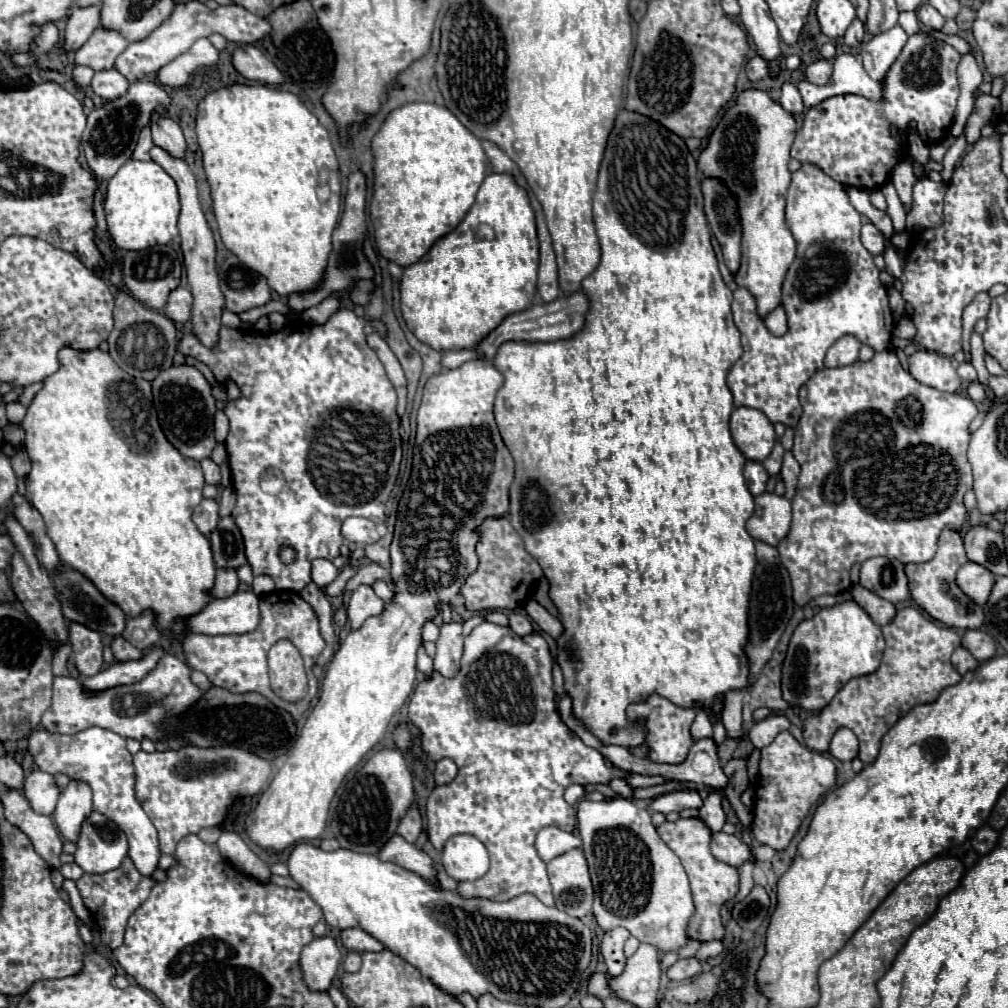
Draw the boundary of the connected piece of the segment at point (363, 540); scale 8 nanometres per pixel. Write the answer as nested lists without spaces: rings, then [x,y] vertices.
[[[347,517],[341,525],[341,535],[347,541],[359,543],[359,545],[369,545],[369,543],[379,541],[375,523],[371,519],[363,519],[363,517]]]

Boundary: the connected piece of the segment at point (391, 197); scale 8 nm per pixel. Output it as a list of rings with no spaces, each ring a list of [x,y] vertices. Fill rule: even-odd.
[[[407,103],[391,111],[379,133],[373,137],[371,151],[375,157],[375,183],[369,215],[375,247],[385,259],[409,267],[463,221],[481,183],[489,175],[489,157],[485,155],[481,141],[469,133],[449,109],[435,103]]]

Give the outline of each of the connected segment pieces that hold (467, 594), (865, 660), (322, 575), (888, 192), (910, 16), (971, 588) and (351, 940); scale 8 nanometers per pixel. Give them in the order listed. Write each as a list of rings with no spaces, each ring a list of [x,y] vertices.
[[[493,517],[493,521],[485,521],[481,525],[481,541],[477,543],[479,569],[467,579],[461,587],[461,595],[465,597],[465,607],[469,611],[493,611],[497,609],[515,609],[521,607],[523,601],[531,595],[531,587],[535,581],[543,577],[539,563],[527,555],[523,547],[523,539],[511,527],[509,519]]]
[[[855,601],[825,607],[813,619],[801,621],[791,637],[783,663],[783,699],[807,711],[823,709],[845,681],[873,673],[881,663],[883,649],[881,627]]]
[[[317,559],[313,561],[313,567],[311,567],[311,579],[313,583],[319,587],[319,589],[325,589],[329,583],[333,583],[337,579],[339,571],[337,567],[327,561],[327,559]]]
[[[889,181],[887,185],[885,185],[885,189],[881,189],[883,191],[883,195],[885,195],[885,199],[887,199],[887,213],[889,213],[889,217],[893,219],[893,229],[895,229],[895,233],[899,235],[899,233],[903,233],[905,231],[905,209],[903,209],[903,205],[901,205],[901,201],[899,201],[899,197],[897,197],[897,191],[895,191],[895,187],[893,187],[893,183]]]
[[[903,11],[903,13],[899,15],[899,25],[901,25],[909,35],[915,35],[915,33],[921,31],[921,25],[919,25],[917,15],[915,15],[913,11]]]
[[[967,561],[957,571],[957,585],[963,589],[963,593],[967,597],[977,601],[977,605],[985,605],[993,585],[995,585],[995,575],[989,569],[985,569],[983,565]]]
[[[345,929],[341,931],[339,935],[339,941],[341,945],[347,949],[347,951],[357,951],[357,953],[363,953],[363,951],[381,951],[385,949],[377,939],[373,939],[369,933],[365,933],[363,929]]]

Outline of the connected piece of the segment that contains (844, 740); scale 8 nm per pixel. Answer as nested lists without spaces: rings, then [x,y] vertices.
[[[841,727],[833,735],[831,745],[829,745],[829,753],[839,761],[851,761],[857,755],[857,749],[859,749],[859,743],[857,743],[855,733],[845,727]]]

